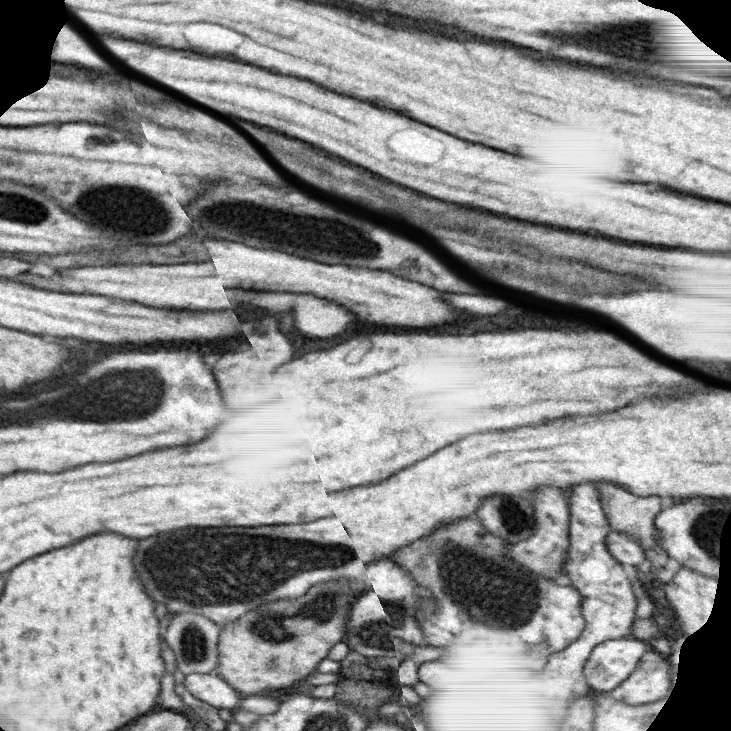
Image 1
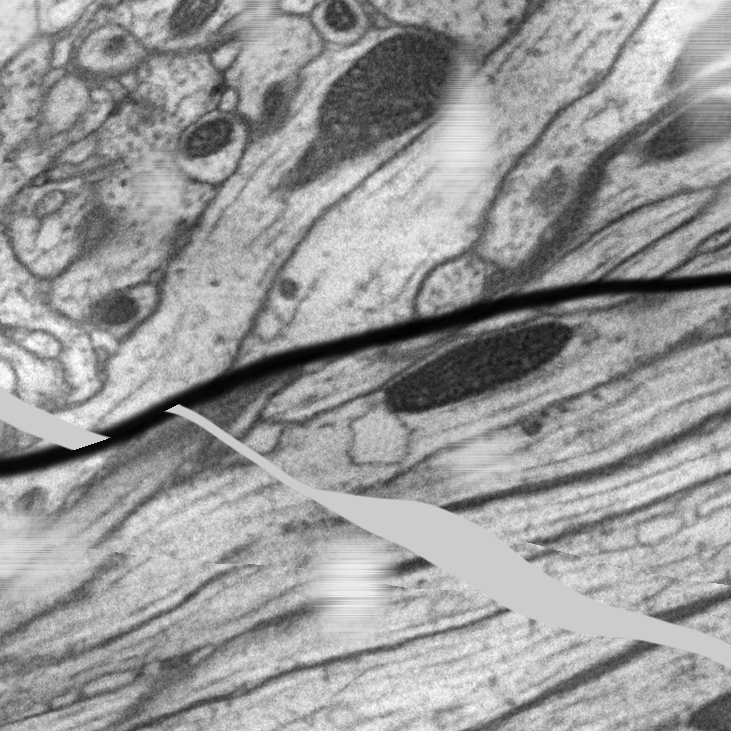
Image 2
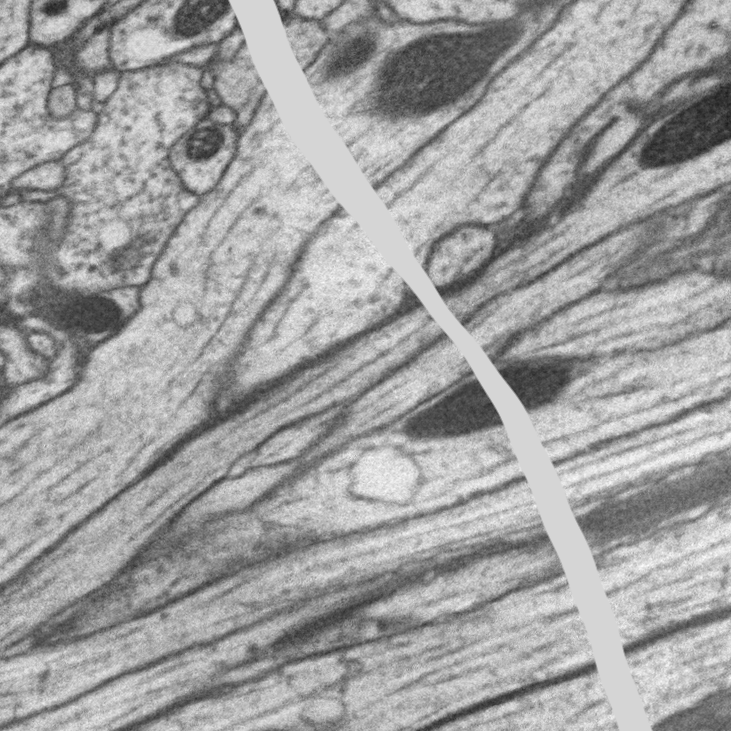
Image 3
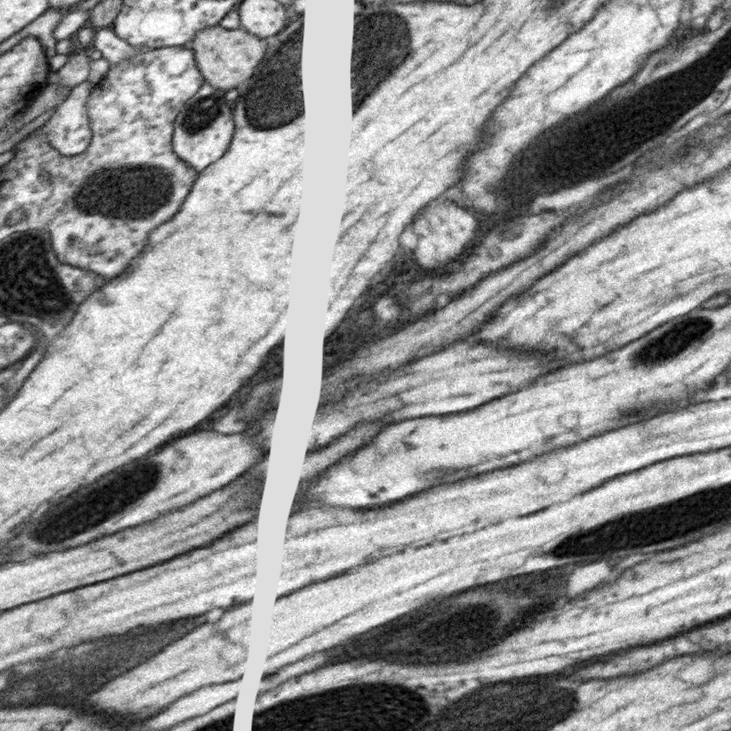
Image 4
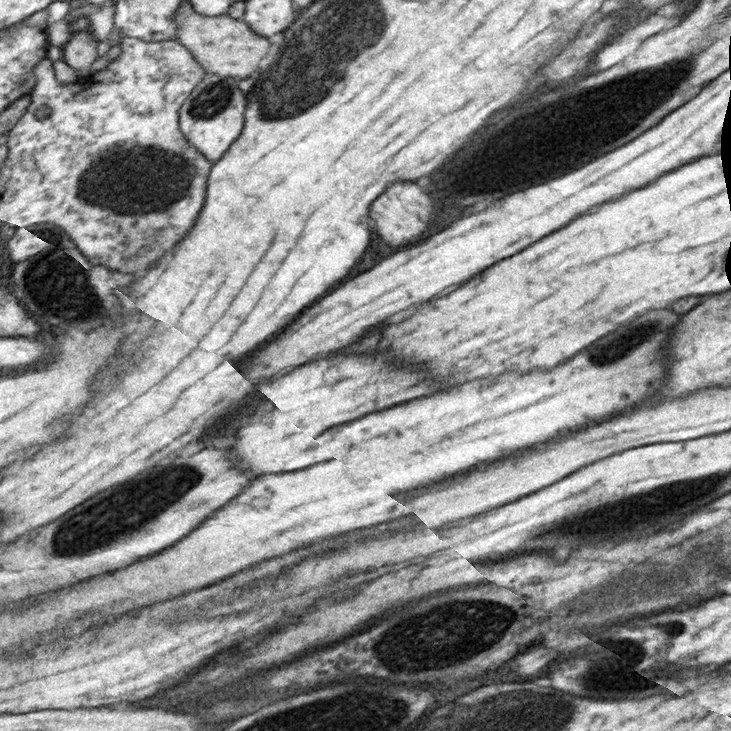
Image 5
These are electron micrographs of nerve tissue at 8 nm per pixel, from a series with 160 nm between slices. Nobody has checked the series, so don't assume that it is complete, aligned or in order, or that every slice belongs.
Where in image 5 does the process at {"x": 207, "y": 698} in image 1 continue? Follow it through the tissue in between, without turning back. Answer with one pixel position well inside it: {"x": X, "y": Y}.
{"x": 269, "y": 12}

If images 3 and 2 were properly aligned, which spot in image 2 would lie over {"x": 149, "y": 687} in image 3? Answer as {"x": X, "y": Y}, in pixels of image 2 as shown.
{"x": 175, "y": 682}

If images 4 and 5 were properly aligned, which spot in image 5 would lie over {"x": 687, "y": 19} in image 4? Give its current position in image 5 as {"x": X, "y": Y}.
{"x": 665, "y": 10}

